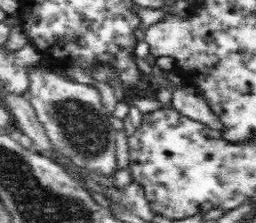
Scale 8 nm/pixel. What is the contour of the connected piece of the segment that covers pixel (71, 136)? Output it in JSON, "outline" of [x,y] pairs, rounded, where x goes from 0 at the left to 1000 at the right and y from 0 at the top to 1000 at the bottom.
{"outline":[[[164,278],[117,287],[105,305],[113,399],[109,444],[164,552],[184,614],[215,677],[262,704],[293,744],[332,758],[328,776],[438,789],[457,762],[453,596],[438,570],[414,484],[391,453],[383,404],[242,350],[234,332],[180,314]]]}

